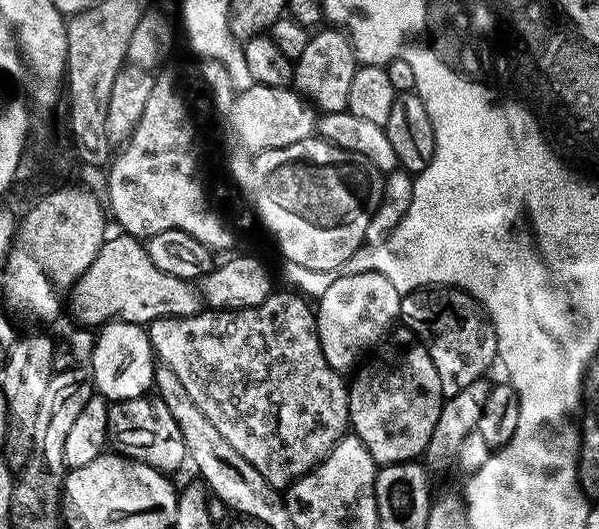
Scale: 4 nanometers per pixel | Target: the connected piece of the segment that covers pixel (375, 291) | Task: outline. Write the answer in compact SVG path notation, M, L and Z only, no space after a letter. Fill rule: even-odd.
M340 274L329 281L315 305L316 329L327 363L345 373L363 349L376 346L400 318L402 292L383 274Z

